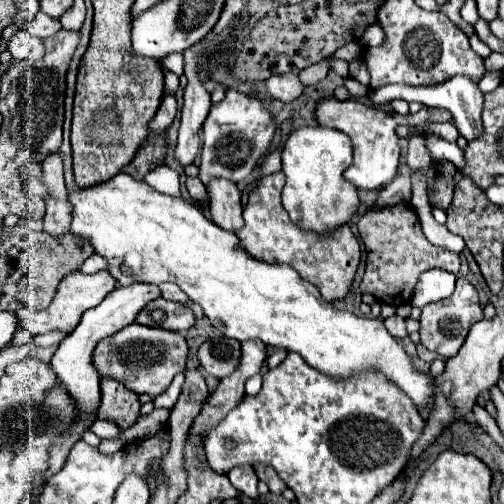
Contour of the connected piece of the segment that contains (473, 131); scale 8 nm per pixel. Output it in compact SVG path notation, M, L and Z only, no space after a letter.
M455 76L455 80L447 80L447 84L437 84L435 88L407 88L403 84L393 84L393 86L383 86L379 90L373 90L371 100L373 104L389 104L393 100L407 100L407 102L419 102L423 106L439 106L439 108L447 108L453 114L455 126L459 130L459 134L471 142L475 140L475 136L483 134L483 120L481 120L481 110L483 110L483 94L477 88L475 82L463 78L463 76Z

